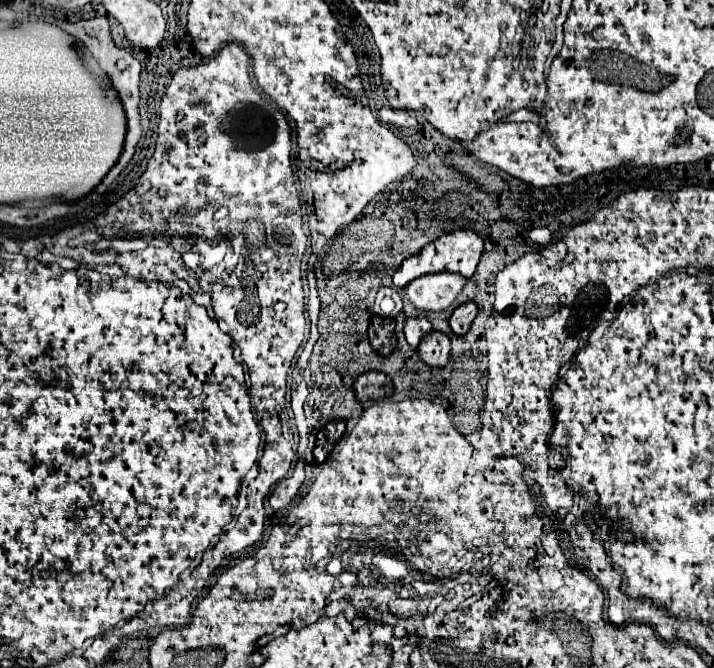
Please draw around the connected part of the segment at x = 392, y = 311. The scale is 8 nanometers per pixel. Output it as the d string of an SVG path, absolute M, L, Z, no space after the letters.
M380 287L372 309L380 317L396 317L402 311L402 297L394 287Z

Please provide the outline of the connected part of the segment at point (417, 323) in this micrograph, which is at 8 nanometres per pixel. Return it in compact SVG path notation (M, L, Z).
M418 315L418 317L408 317L406 325L404 325L404 335L406 335L406 341L412 349L418 347L418 341L432 331L432 325L428 321L428 317L424 315Z

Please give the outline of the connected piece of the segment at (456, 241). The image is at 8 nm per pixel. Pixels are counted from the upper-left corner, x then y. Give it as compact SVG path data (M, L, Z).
M454 229L450 233L444 233L436 241L424 245L416 255L408 257L396 269L392 281L394 281L396 287L406 287L410 281L414 281L420 275L426 275L426 273L442 273L442 271L452 271L452 273L460 273L464 277L472 277L474 271L476 271L478 259L482 255L482 249L484 249L484 241L482 241L482 237L474 229Z

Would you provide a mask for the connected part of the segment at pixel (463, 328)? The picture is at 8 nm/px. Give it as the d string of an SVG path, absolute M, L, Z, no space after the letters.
M468 301L468 303L460 305L460 307L456 307L456 311L454 311L452 317L450 317L450 327L452 327L452 331L454 331L456 335L466 335L468 329L472 327L472 321L474 321L476 313L478 313L478 307L476 307L474 301Z

